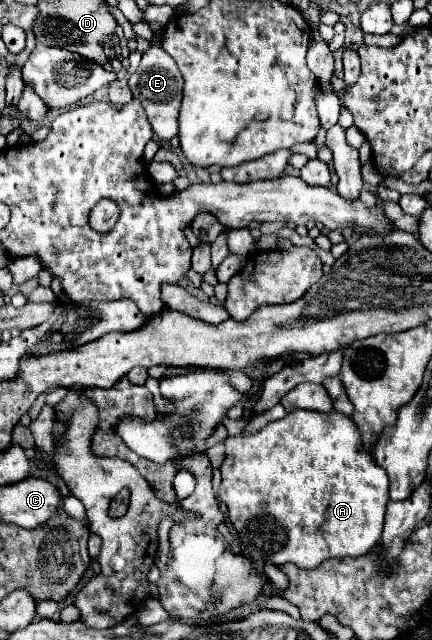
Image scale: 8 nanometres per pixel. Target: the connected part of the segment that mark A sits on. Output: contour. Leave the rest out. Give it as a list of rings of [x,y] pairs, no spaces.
[[[294,410],[288,412],[282,420],[274,420],[270,422],[266,428],[262,428],[258,434],[238,434],[234,438],[226,438],[226,460],[220,466],[222,472],[222,484],[220,484],[220,498],[222,502],[228,504],[228,516],[234,524],[234,528],[238,530],[240,540],[244,542],[244,556],[258,560],[258,562],[274,562],[274,564],[296,564],[302,568],[316,568],[320,566],[324,560],[330,558],[358,558],[364,556],[372,550],[372,546],[376,546],[380,542],[382,536],[382,526],[384,526],[384,514],[386,514],[386,504],[390,500],[388,496],[388,474],[386,470],[382,470],[370,452],[364,450],[364,442],[362,436],[358,434],[358,428],[354,426],[352,418],[332,410],[332,412],[310,412],[310,410]]]

